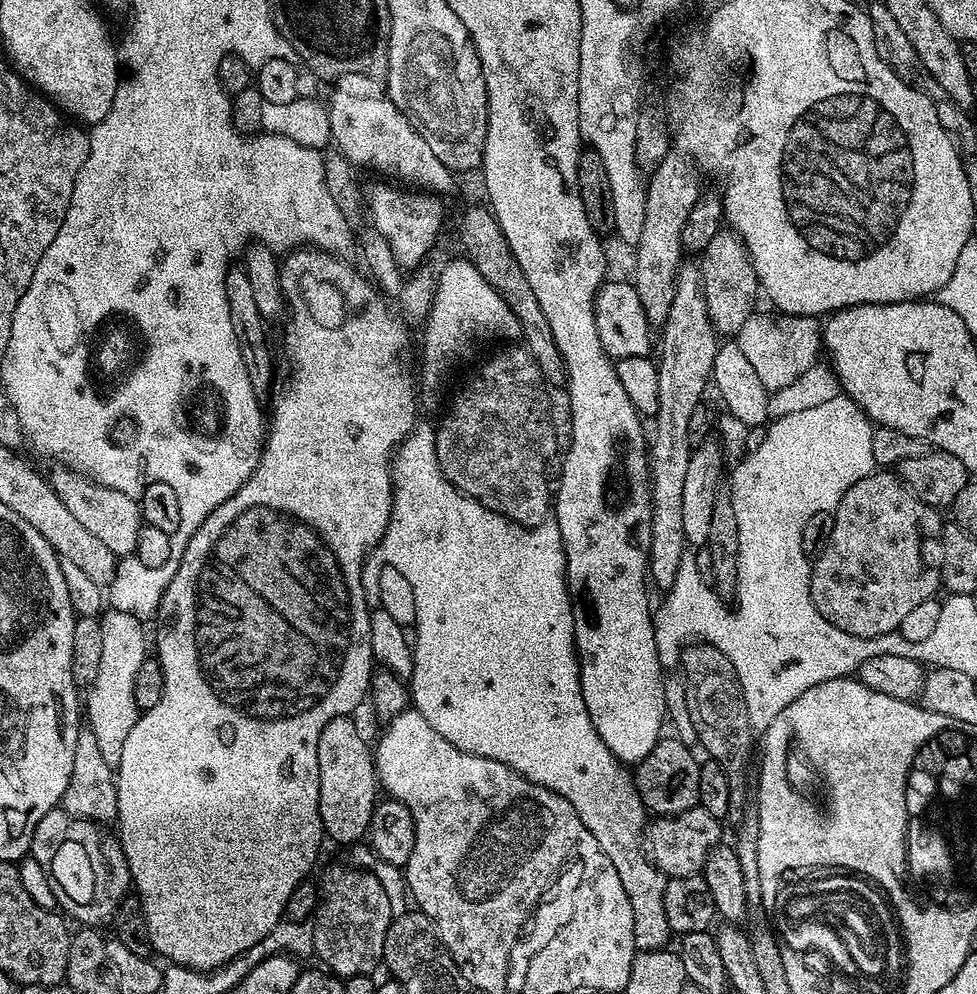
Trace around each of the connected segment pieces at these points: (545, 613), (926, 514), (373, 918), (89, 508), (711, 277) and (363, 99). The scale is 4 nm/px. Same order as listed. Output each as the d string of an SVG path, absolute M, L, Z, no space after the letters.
M417 423L408 433L408 437L400 443L391 462L392 470L392 512L388 517L388 525L374 548L375 554L384 559L389 568L403 574L406 582L414 589L414 643L412 644L412 678L410 681L410 704L415 711L426 718L428 725L446 742L450 742L460 752L469 752L475 756L485 756L491 760L510 766L518 774L522 774L530 782L556 792L582 818L582 826L594 834L598 846L606 850L606 858L614 862L614 870L618 870L618 878L622 882L622 890L626 890L626 898L630 898L630 910L634 912L634 942L640 950L660 950L670 939L666 922L666 906L662 906L665 875L648 859L642 837L646 827L646 809L640 800L639 792L633 780L633 773L617 760L616 755L602 742L598 730L594 730L594 722L586 710L586 702L580 689L580 665L576 659L576 645L572 642L572 602L568 598L568 583L564 581L564 547L558 526L554 522L545 522L536 528L526 528L507 520L498 512L493 512L487 504L481 504L474 496L458 491L442 474L436 457L436 433L433 425Z
M873 470L866 478L854 482L854 486L850 486L850 490L846 490L846 494L842 494L840 504L834 510L834 526L830 530L830 538L824 549L815 557L810 568L810 598L812 605L818 610L818 614L822 614L822 618L826 618L826 622L838 626L838 630L846 630L846 634L857 636L863 640L875 640L878 636L885 636L897 631L902 618L906 618L910 609L919 606L921 602L933 599L937 595L936 591L938 593L941 591L940 569L936 565L940 555L939 539L942 531L940 516L941 513L937 509L930 507L926 502L922 502L910 491L895 471Z
M336 864L326 869L324 877L318 880L319 904L316 905L314 919L310 924L315 959L320 959L324 963L321 965L333 976L341 978L371 973L371 968L381 963L386 934L394 919L390 900L386 898L386 890L382 890L382 882L378 882L375 871L345 864Z
M56 466L52 473L47 473L46 479L51 484L54 494L66 502L66 510L94 534L94 538L106 545L117 558L131 557L136 550L138 534L142 527L141 510L137 497L122 494L122 490L114 490L105 484L97 484L86 476L81 476L73 468L67 466Z
M721 230L714 234L698 260L700 270L700 285L704 288L704 301L708 316L712 320L712 327L716 329L721 337L731 337L746 322L748 316L753 315L756 304L756 292L758 296L758 281L756 271L752 265L752 255L748 253L748 248L742 242L742 238L731 230Z
M346 74L335 79L332 98L328 101L331 139L342 156L354 166L368 166L427 188L440 196L456 190L455 173L441 162L426 140L410 126L410 122L394 106L389 97L376 86L370 76Z

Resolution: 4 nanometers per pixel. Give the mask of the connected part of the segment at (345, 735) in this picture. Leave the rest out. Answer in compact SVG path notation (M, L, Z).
M351 715L336 716L320 732L318 738L318 786L320 787L320 821L324 823L327 839L337 840L340 844L355 845L365 839L368 823L372 821L372 812L378 803L378 777L376 761L370 744L360 737Z

